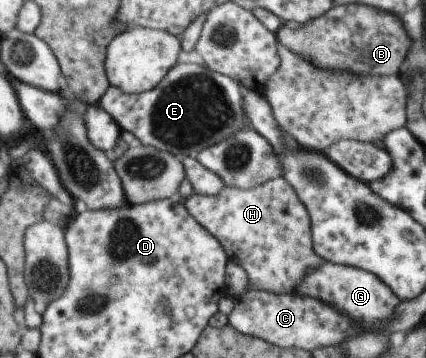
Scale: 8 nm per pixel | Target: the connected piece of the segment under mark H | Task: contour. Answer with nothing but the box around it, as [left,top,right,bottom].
[183,176,324,293]

